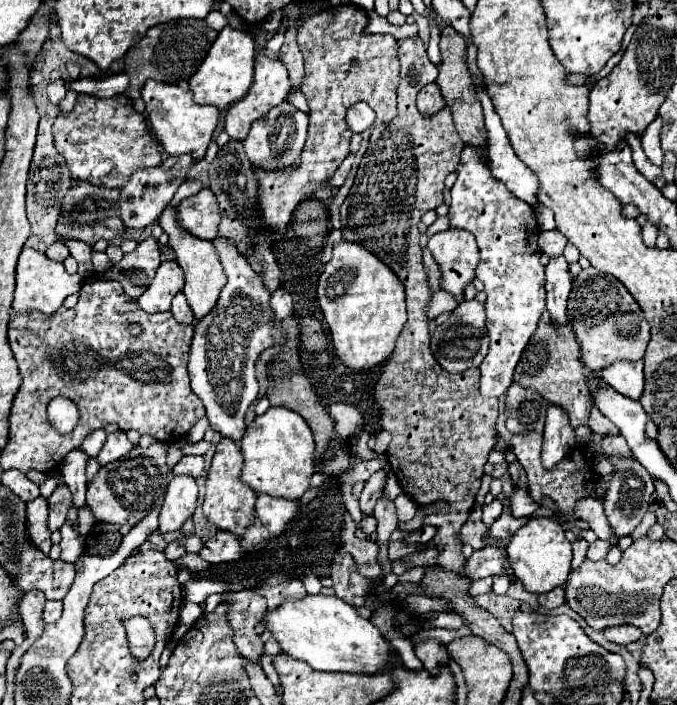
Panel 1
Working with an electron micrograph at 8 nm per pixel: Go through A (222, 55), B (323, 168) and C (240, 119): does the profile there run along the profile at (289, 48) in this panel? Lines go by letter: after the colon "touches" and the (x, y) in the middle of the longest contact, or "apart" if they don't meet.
A: apart
B: touches (301, 52)
C: touches (286, 70)

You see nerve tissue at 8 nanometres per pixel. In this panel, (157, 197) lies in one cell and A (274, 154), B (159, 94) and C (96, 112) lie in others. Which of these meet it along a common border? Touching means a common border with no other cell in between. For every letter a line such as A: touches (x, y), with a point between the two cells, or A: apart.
A: apart
B: touches (184, 153)
C: touches (139, 170)

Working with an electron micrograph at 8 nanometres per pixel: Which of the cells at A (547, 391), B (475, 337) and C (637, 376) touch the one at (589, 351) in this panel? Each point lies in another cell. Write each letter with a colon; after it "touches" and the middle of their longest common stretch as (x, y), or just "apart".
A: touches (579, 347)
B: apart
C: touches (619, 360)

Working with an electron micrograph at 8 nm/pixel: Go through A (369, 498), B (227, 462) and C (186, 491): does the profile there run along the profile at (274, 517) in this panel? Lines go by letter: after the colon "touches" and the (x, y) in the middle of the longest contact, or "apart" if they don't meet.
A: apart
B: touches (255, 506)
C: apart

